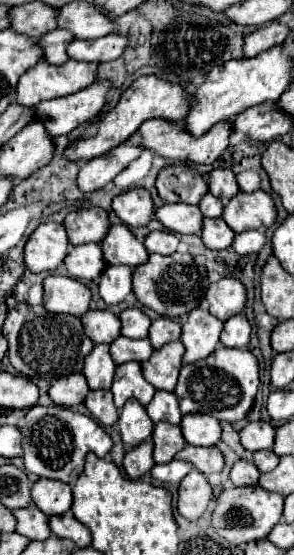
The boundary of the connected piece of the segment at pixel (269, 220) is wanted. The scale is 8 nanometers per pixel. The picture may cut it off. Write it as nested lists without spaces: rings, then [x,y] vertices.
[[[256,190],[252,194],[240,192],[236,194],[224,208],[222,218],[230,228],[240,234],[254,228],[270,228],[276,222],[276,206],[270,194],[264,190]]]

